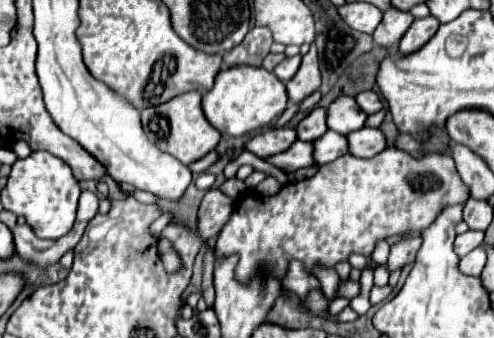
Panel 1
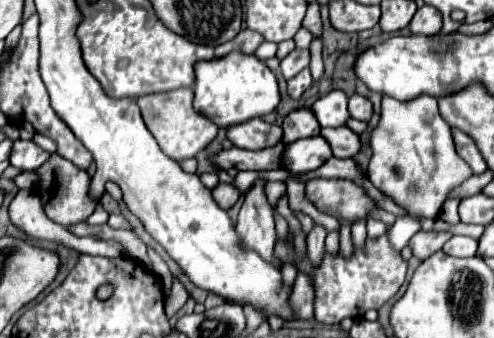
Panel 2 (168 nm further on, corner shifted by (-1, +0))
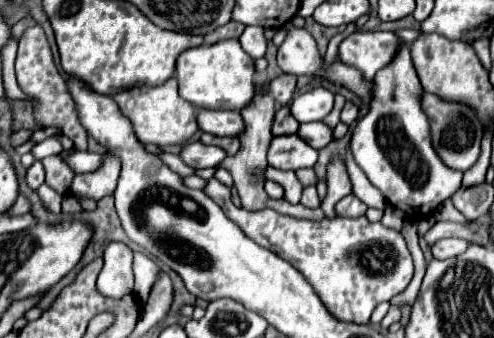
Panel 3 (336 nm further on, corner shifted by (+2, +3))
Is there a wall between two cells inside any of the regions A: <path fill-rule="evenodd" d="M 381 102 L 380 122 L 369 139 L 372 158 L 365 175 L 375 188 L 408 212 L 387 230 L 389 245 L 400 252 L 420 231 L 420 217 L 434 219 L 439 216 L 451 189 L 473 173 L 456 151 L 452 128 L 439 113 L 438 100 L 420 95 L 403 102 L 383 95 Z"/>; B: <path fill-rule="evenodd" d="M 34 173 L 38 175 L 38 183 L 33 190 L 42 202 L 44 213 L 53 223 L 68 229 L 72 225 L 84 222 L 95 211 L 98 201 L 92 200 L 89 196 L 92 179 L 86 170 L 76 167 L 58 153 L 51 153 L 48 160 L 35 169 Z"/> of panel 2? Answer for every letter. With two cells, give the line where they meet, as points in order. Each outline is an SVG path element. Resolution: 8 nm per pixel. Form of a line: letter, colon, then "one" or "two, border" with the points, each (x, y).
A: one
B: one

